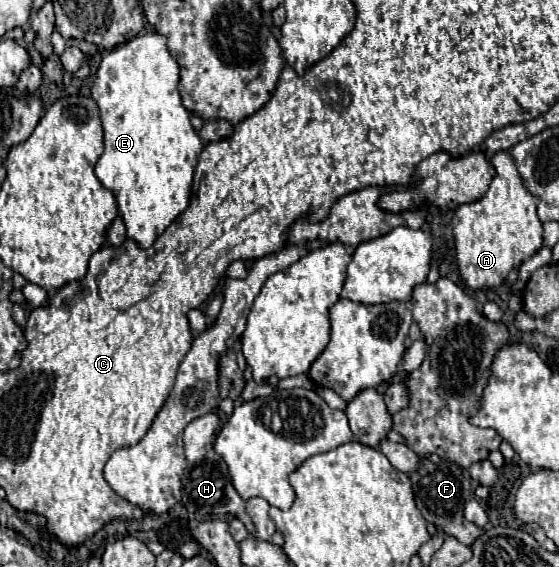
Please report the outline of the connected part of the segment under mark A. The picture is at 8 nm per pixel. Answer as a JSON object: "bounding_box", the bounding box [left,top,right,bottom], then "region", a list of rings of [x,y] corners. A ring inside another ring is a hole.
{"bounding_box":[452,150,542,288],"region":[[[500,150],[490,158],[496,170],[486,194],[468,204],[460,204],[452,216],[456,258],[460,274],[470,288],[498,288],[508,272],[536,254],[542,246],[542,222],[536,216],[538,198],[526,190],[510,152]]]}

